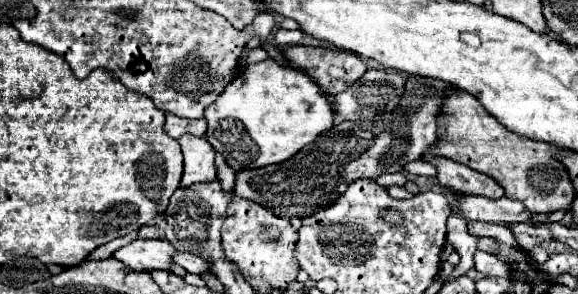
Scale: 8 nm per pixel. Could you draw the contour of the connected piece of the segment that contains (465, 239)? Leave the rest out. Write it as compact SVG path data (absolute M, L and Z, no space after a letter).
M450 215L448 217L448 243L454 247L454 251L460 255L460 263L456 265L454 273L450 277L460 277L460 275L466 275L466 271L470 267L474 267L474 253L478 251L476 245L480 241L480 237L472 235L468 231L468 221L462 219L460 215Z

